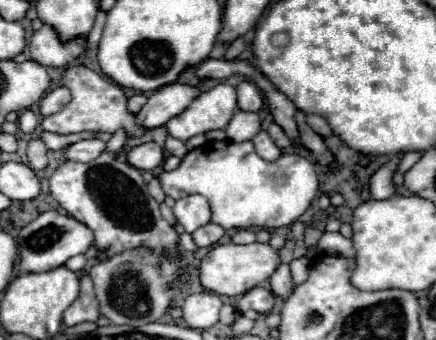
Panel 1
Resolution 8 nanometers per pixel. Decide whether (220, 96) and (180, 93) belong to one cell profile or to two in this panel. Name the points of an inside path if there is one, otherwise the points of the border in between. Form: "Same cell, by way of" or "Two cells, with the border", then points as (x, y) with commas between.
Two cells, with the border (165, 126), (172, 118), (179, 116), (184, 110), (187, 110), (190, 104), (205, 91)

